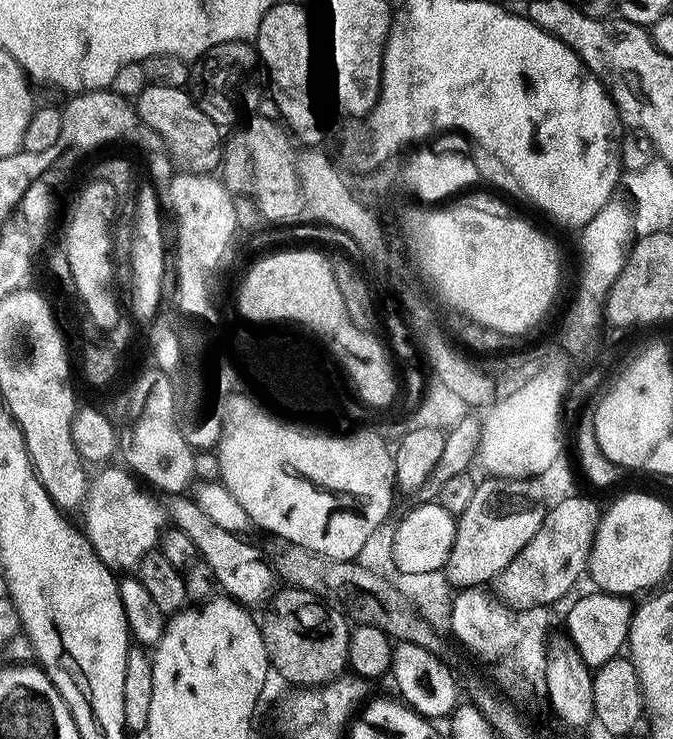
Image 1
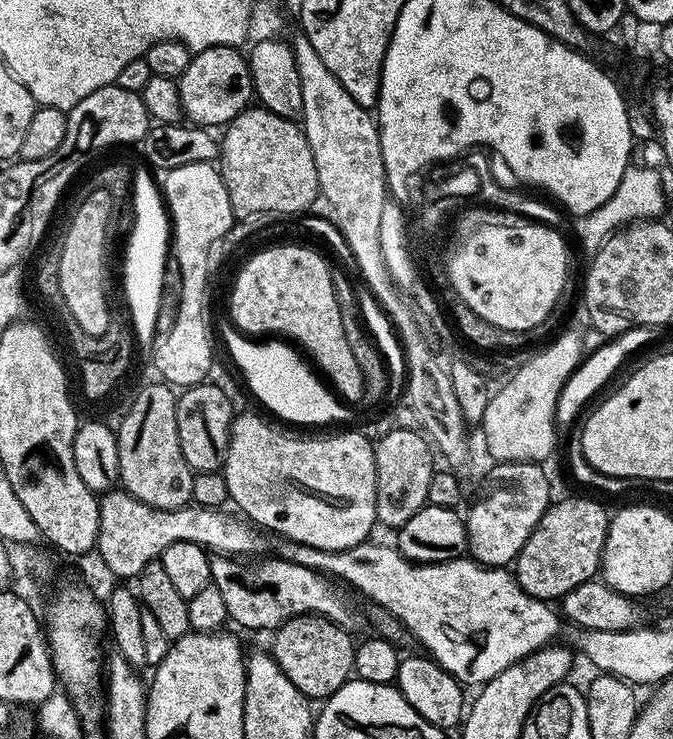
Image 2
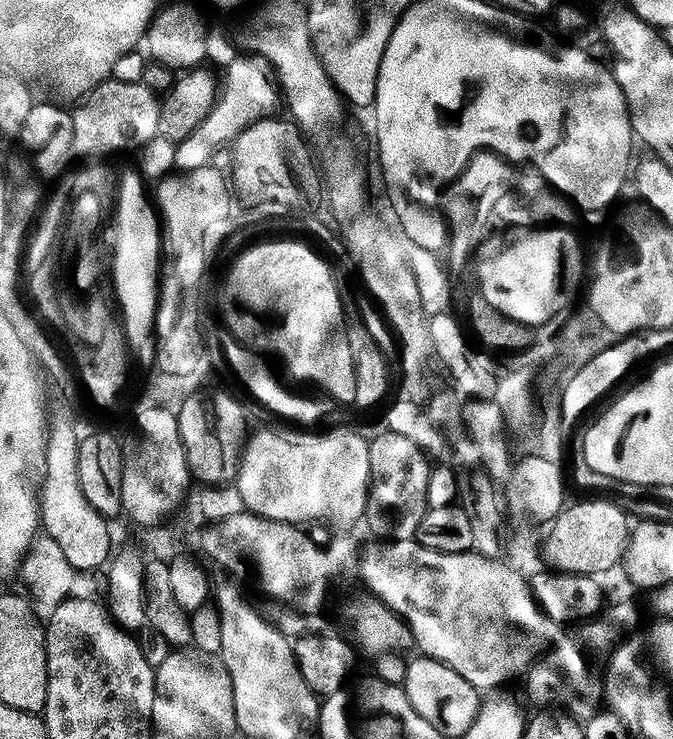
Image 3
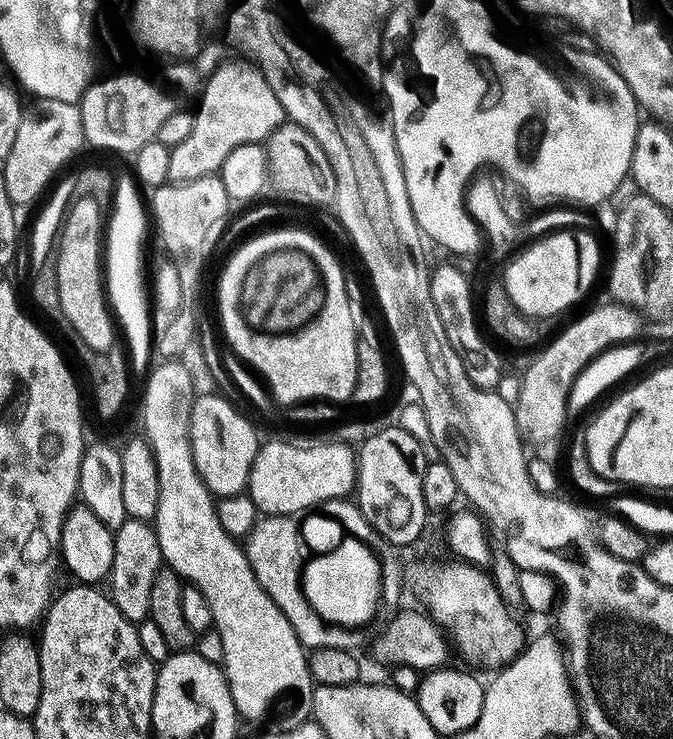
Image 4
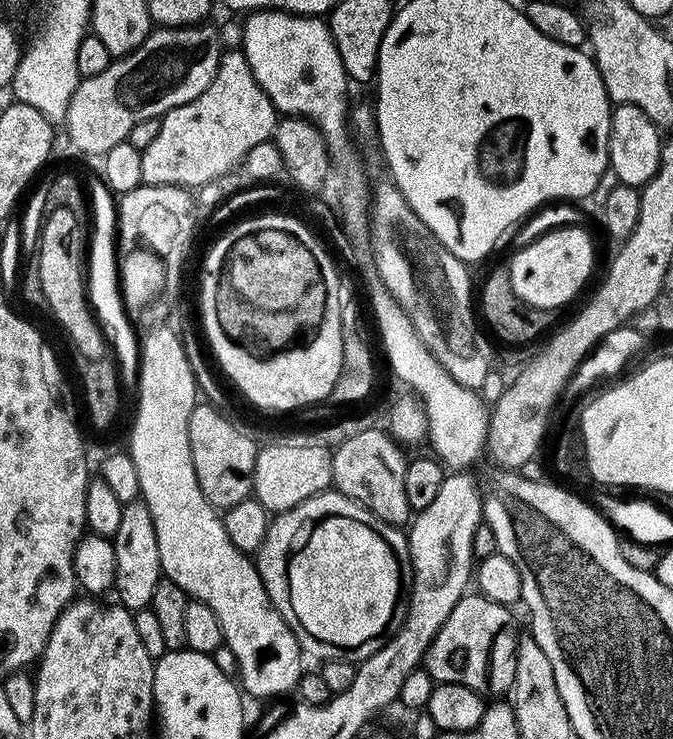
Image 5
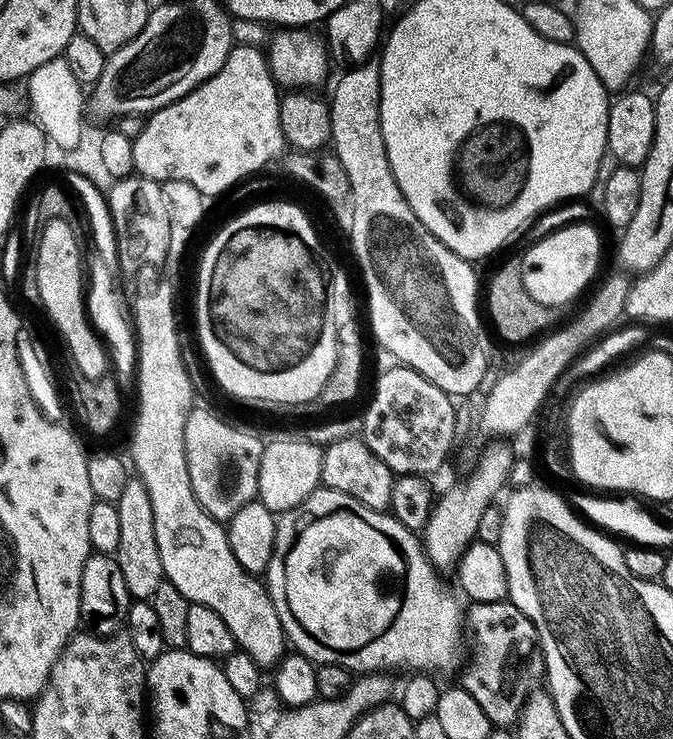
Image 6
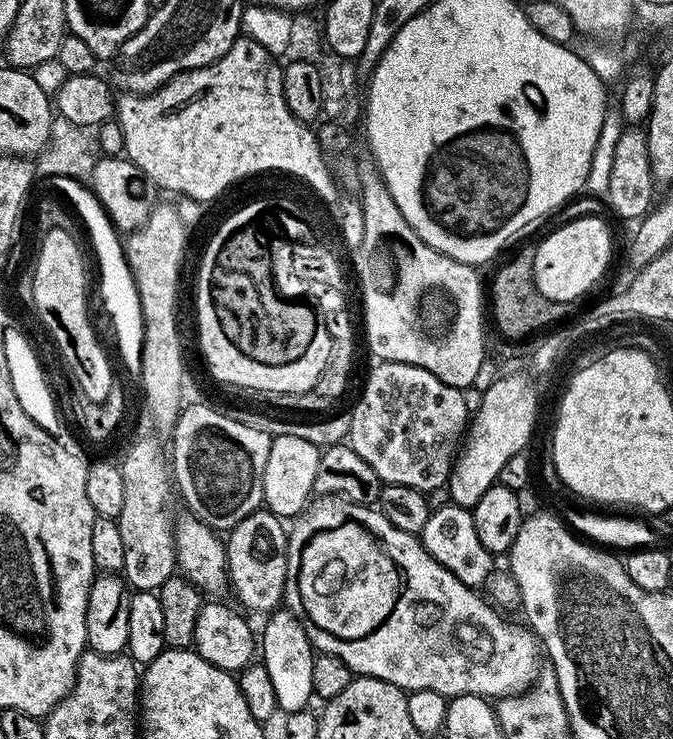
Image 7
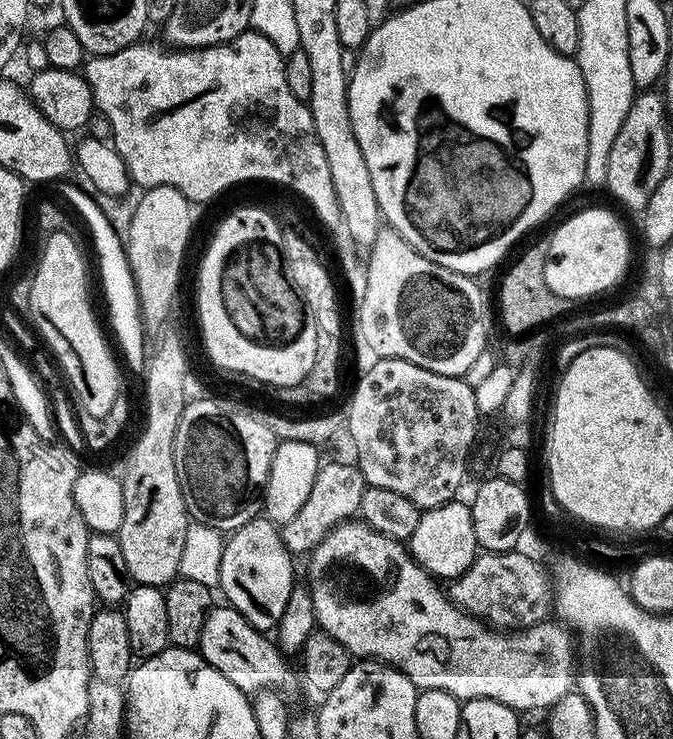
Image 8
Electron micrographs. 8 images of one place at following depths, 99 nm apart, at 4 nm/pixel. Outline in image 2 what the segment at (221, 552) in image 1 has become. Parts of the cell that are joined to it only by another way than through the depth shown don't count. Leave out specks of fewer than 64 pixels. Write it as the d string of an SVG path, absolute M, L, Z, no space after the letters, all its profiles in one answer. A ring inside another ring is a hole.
M221 555L215 561L212 569L212 583L221 591L222 599L226 602L228 619L234 625L241 624L244 628L269 628L275 630L287 622L292 616L306 616L315 614L324 616L327 620L341 626L352 626L356 616L352 613L350 605L344 601L344 596L335 588L331 579L325 578L321 573L306 566L296 565L294 561L275 558L275 560L256 560L253 564L244 564L243 559Z

